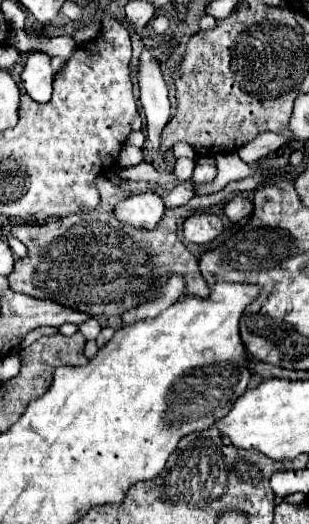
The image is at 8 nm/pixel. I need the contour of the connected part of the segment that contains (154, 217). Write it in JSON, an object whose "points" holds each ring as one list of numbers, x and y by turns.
{"points":[[135,193,121,199,115,207,115,215,121,223,131,227,155,229,163,215,163,201,157,193]]}

